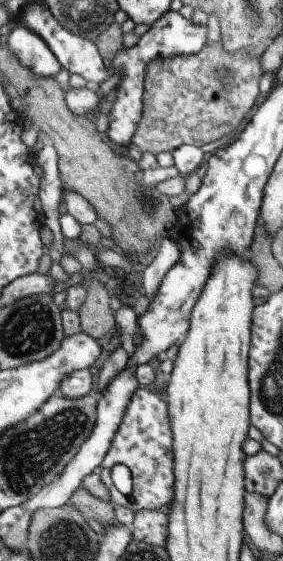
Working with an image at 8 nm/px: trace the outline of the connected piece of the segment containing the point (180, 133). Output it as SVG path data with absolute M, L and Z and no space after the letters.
M218 41L207 44L193 55L158 57L153 60L147 68L142 123L132 139L135 147L141 152L150 151L153 155L161 151L172 153L184 143L203 147L229 135L231 131L239 133L239 125L245 121L261 95L261 77L264 73L261 59L252 56L247 50L231 53L222 41Z

